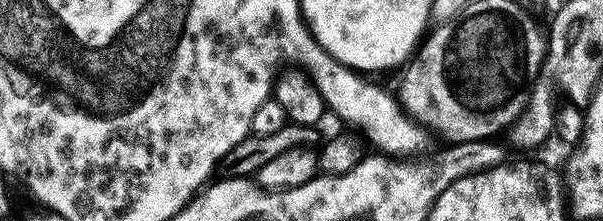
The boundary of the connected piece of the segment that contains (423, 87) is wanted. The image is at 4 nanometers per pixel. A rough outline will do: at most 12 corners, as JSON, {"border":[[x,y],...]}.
{"border":[[442,32],[415,51],[396,96],[410,119],[454,142],[499,135],[442,84]]}

